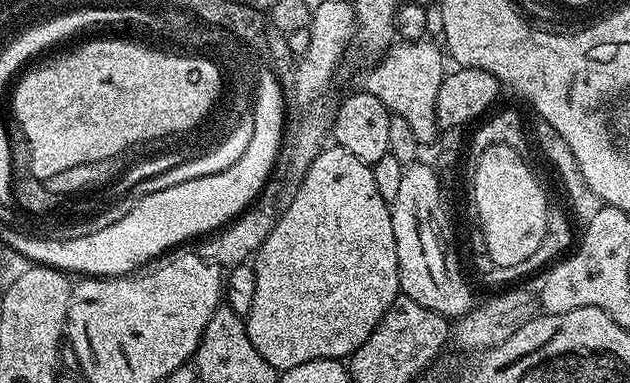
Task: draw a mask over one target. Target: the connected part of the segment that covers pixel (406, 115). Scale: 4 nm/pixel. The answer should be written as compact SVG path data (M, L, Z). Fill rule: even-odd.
M430 39L420 41L399 40L390 46L366 73L365 92L376 95L391 114L408 123L416 131L419 146L432 146L439 140L440 130L436 119L436 95L440 95L440 83L444 76L442 69L443 50L437 49Z

